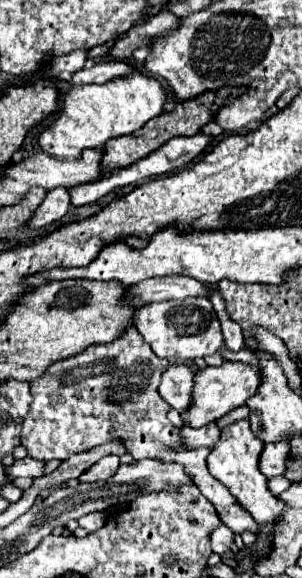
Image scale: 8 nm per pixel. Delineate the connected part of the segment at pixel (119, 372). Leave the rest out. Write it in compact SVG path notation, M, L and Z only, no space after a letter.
M131 324L109 344L95 344L71 358L53 362L31 382L33 402L23 420L21 446L35 460L65 460L109 440L121 440L125 452L135 460L153 458L181 464L193 484L215 506L219 520L223 520L229 530L235 534L243 534L245 530L257 534L257 524L251 514L247 514L231 492L209 474L205 462L209 450L205 446L197 450L185 448L179 428L169 422L169 406L157 392L159 378L167 366L169 362L165 358L155 358L155 354L151 354L151 348L139 338L139 332Z

